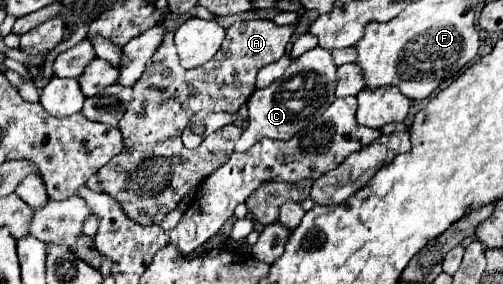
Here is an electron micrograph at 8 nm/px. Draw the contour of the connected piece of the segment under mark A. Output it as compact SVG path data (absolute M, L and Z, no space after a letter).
M273 21L233 23L227 29L227 37L219 53L207 61L207 65L195 69L181 67L173 45L173 33L169 31L143 75L133 85L131 107L119 121L123 153L117 153L97 173L103 193L119 201L127 217L135 223L143 227L161 223L193 187L197 187L231 157L233 141L243 133L235 125L225 125L223 129L211 133L197 149L185 149L181 133L189 119L201 109L235 115L255 91L259 69L281 59L293 29L293 25L279 27Z

